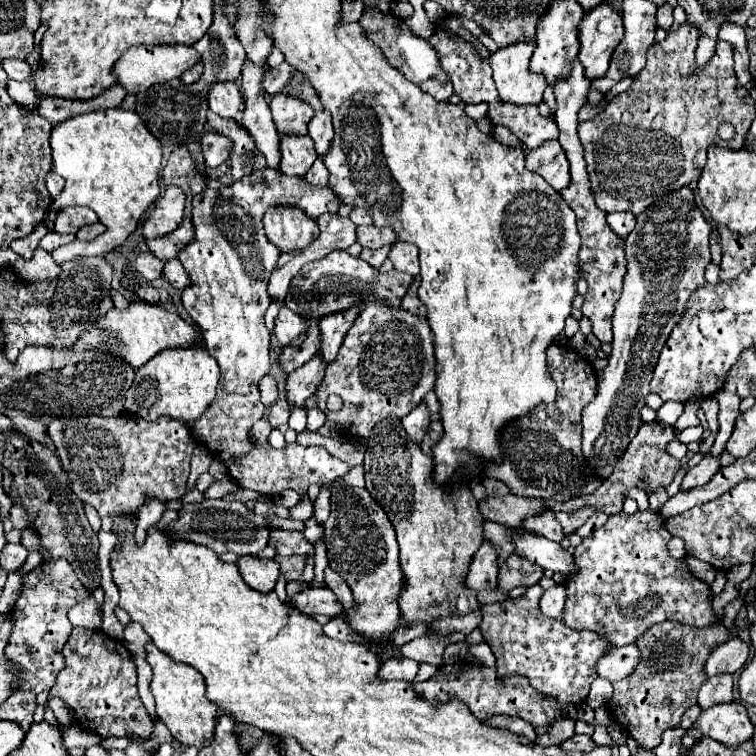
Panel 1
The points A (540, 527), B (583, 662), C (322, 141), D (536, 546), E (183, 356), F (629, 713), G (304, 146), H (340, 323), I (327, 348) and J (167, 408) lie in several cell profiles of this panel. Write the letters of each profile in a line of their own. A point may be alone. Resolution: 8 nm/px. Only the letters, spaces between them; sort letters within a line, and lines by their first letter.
A
B
C
D
E J
F
G
H I

